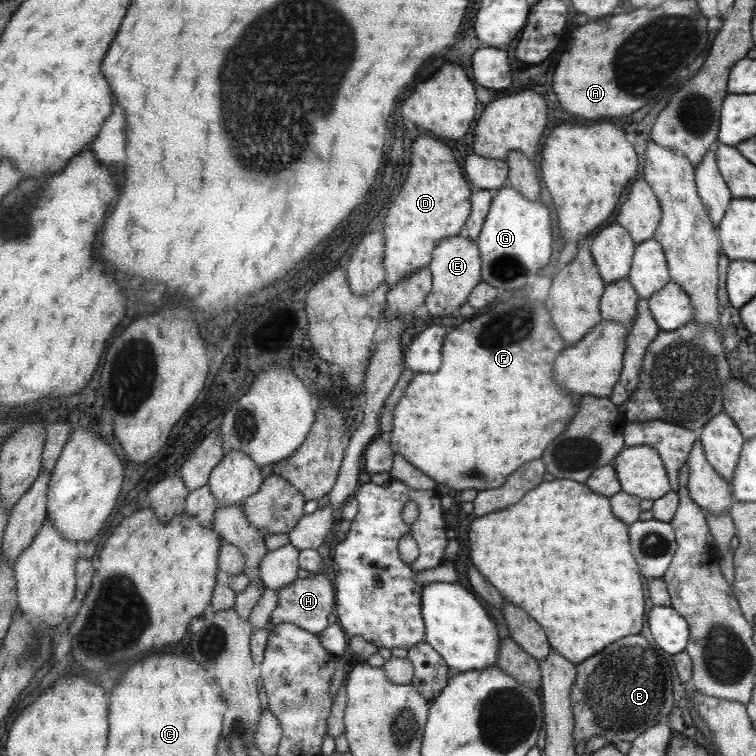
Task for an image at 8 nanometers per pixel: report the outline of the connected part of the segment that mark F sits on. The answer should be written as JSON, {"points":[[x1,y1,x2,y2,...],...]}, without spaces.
{"points":[[504,295,502,304,498,304,498,306,500,306,500,308,497,309,498,311,494,310,478,315,477,318,469,318,447,335,442,346,442,368,440,368,436,374,417,372,410,386,406,389,402,400,398,402,396,412,394,412,392,438,389,440,389,443,392,445,396,454,402,454,402,456,406,458,410,464,414,464,420,472,433,478,437,484,445,484,450,489,466,490,474,488,474,490,490,490,490,488,502,486,502,484,506,482,506,478,508,478,518,466,522,466,522,464,528,462,528,460,542,458,542,450,544,450,556,436,560,436,564,430,573,424,573,419,581,408,583,395,569,391,566,387,556,384,557,380,555,379,555,372,552,372,552,368,555,368,555,361,557,360,558,354,561,354,568,346,565,344,562,335,558,334,557,327,553,322,553,316,549,310,546,310,544,302,530,300,530,298,526,298,524,295,521,295,520,298,508,300,508,295]]}

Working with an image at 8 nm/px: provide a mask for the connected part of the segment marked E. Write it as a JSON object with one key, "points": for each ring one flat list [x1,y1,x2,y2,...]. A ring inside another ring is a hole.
{"points":[[460,234,453,237,443,238,434,252,433,260,430,261,429,270,433,274,433,290,426,298,427,311,435,316,448,316,460,309,469,301,474,286,481,282,481,261,480,251,477,243,464,238]]}

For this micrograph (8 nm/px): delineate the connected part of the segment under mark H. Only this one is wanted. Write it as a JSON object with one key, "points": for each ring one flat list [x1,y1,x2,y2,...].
{"points":[[322,573,308,578,296,578,288,586,277,591,279,603,271,616,271,626,280,623,294,623,314,634,321,633,328,627,328,616,334,610,334,588,330,580]]}

